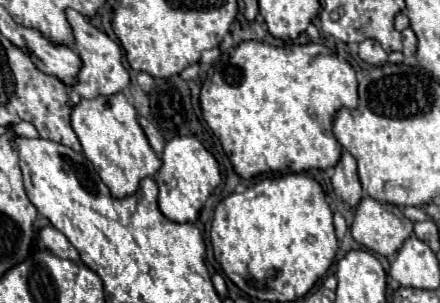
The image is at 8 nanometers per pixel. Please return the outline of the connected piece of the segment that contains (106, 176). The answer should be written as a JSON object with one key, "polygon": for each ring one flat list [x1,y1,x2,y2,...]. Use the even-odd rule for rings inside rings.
{"polygon":[[124,93,96,99,82,99,74,107,70,119,86,159,94,165,96,173,102,177,112,197,124,199,134,195,144,177,152,177,158,173,162,161,152,151,142,127,138,125,136,109]]}

